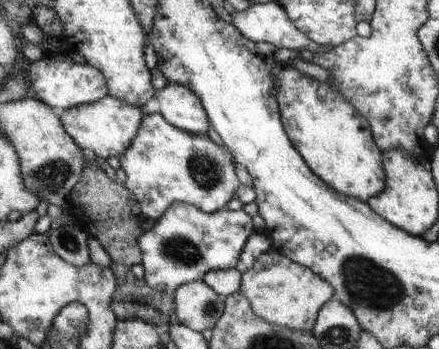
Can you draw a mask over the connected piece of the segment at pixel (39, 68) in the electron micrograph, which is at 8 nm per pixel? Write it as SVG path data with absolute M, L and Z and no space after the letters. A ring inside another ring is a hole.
M46 51L41 59L27 62L26 70L32 95L52 108L73 108L108 96L108 84L103 72L88 64L76 64L66 54Z

